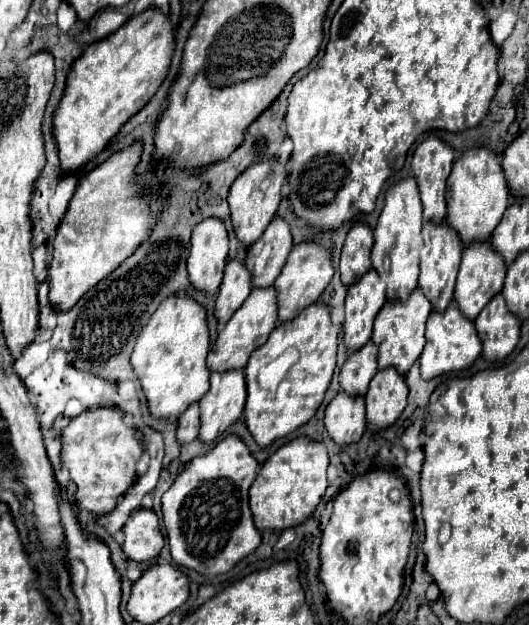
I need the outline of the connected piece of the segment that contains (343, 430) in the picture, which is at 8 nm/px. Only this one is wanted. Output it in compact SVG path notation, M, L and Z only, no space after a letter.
M339 391L325 409L325 427L331 439L339 445L349 445L361 439L365 431L365 401L363 397L345 395Z

